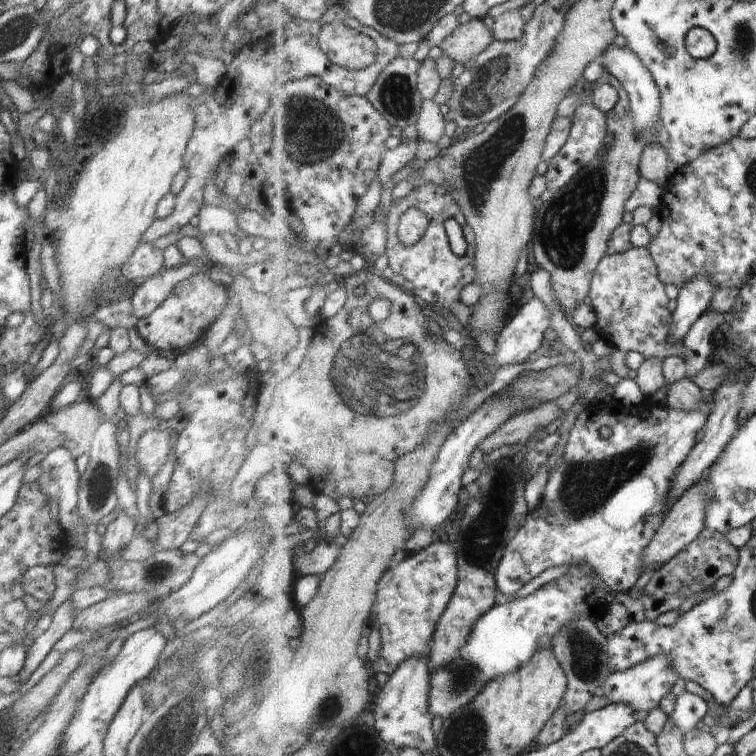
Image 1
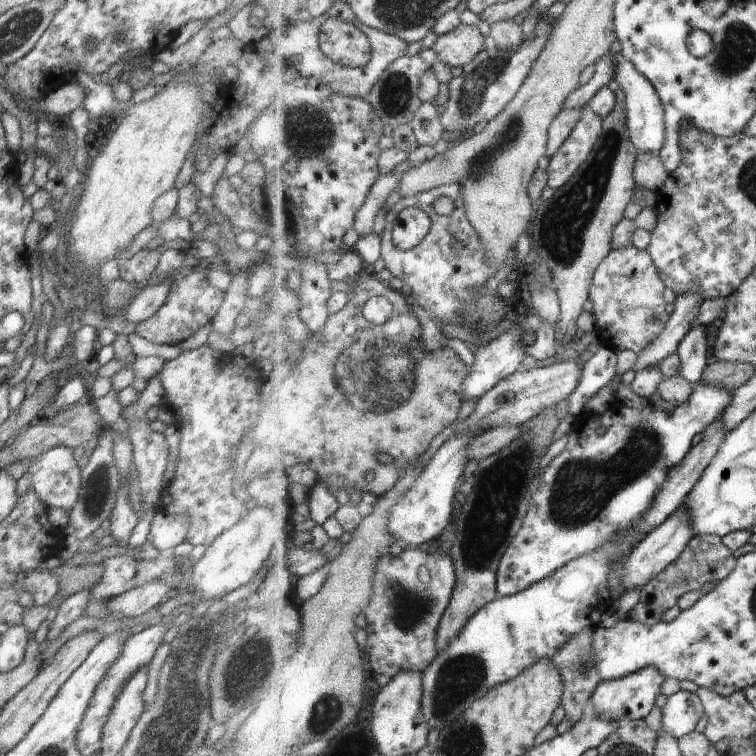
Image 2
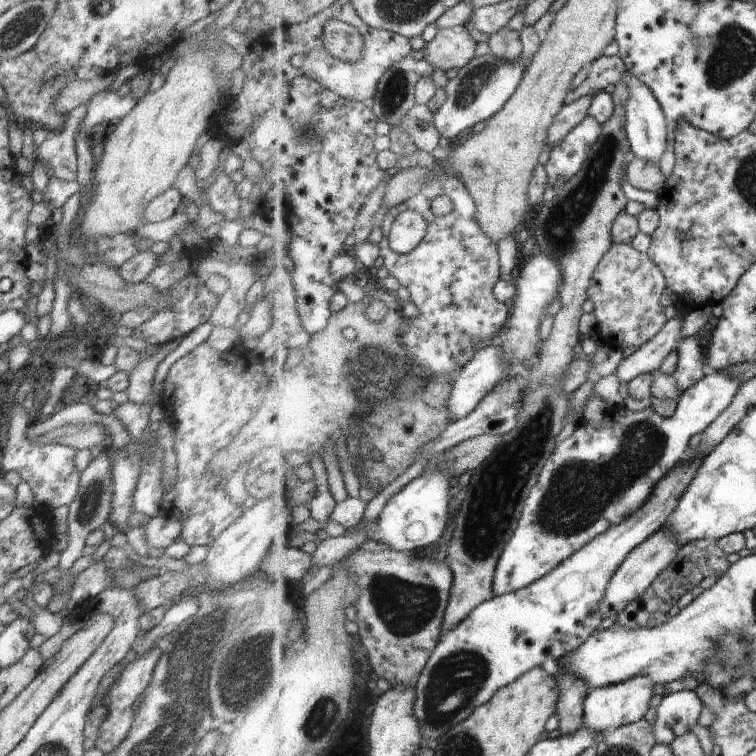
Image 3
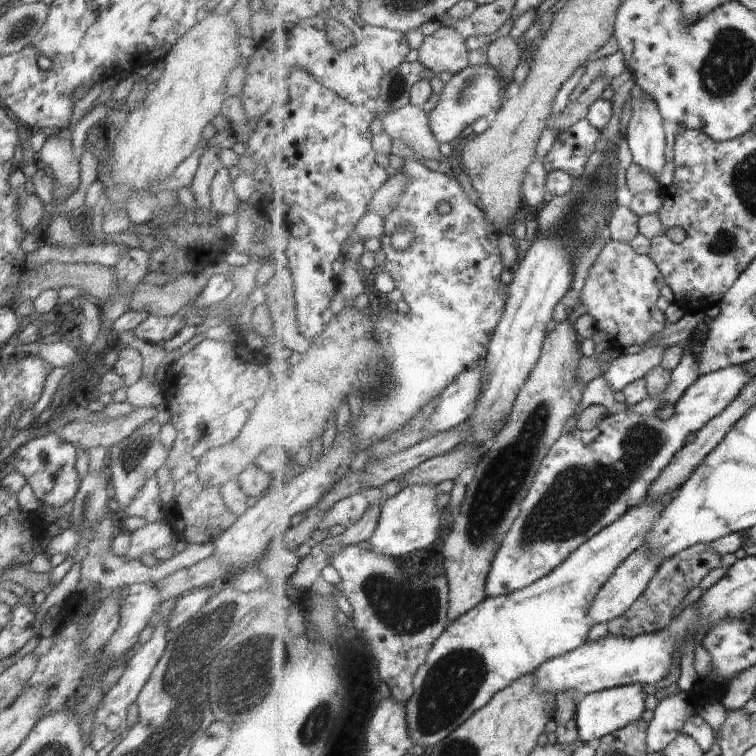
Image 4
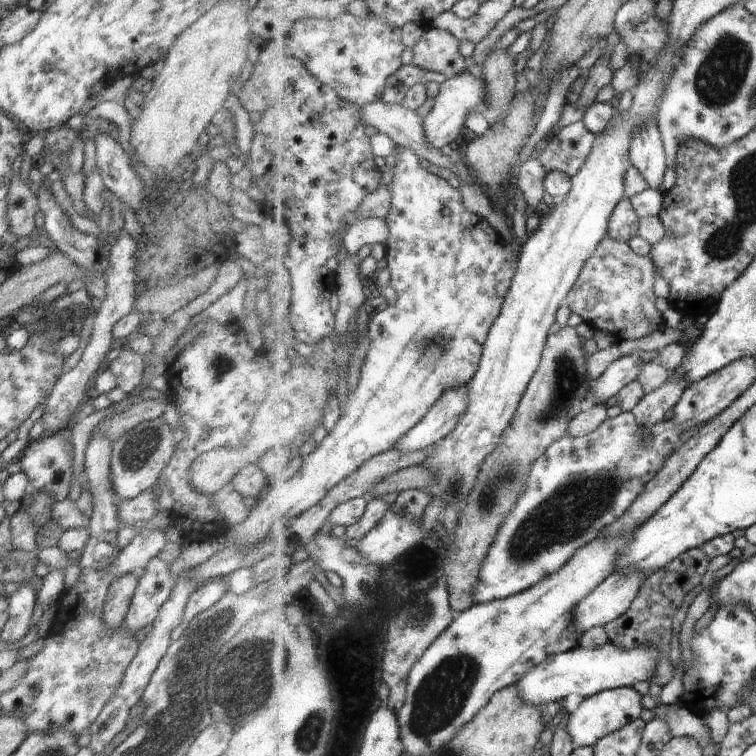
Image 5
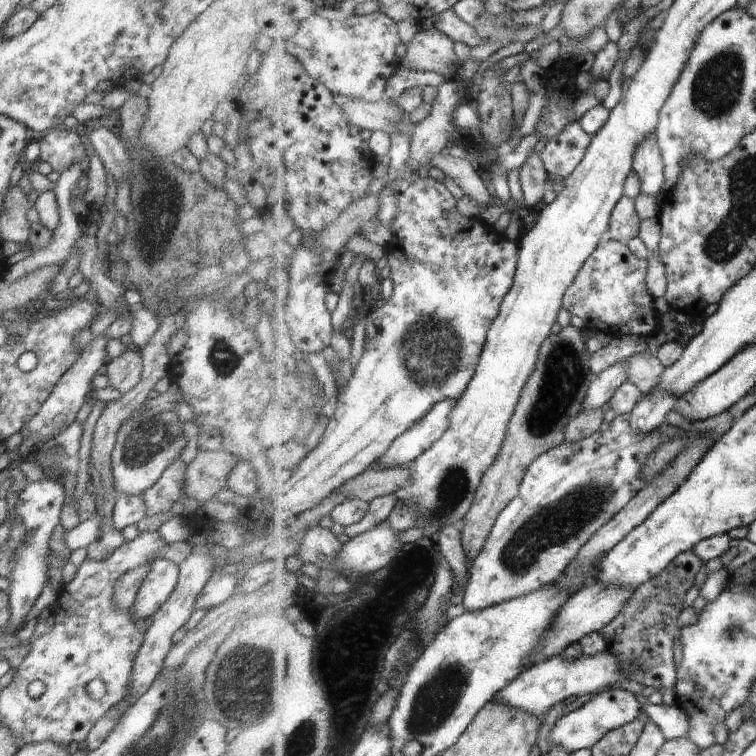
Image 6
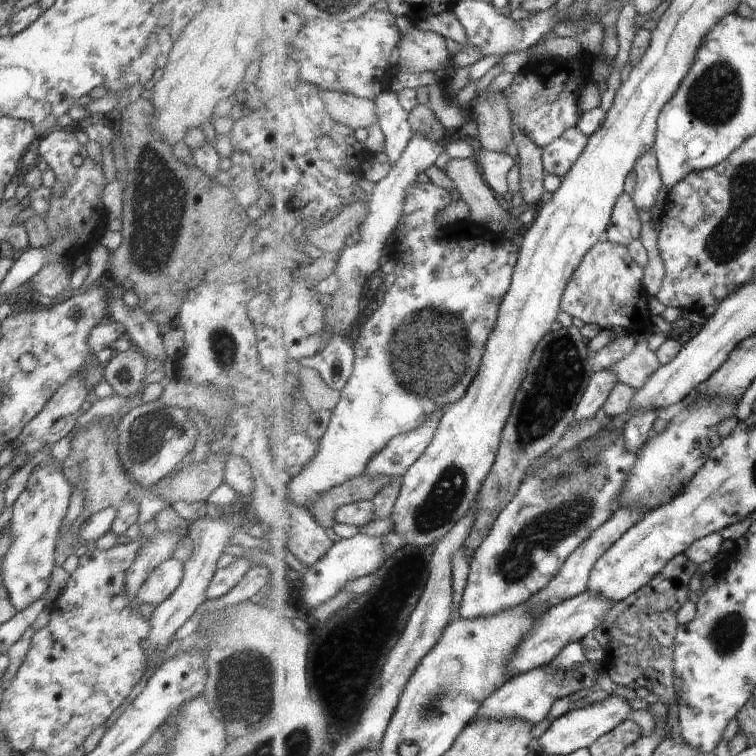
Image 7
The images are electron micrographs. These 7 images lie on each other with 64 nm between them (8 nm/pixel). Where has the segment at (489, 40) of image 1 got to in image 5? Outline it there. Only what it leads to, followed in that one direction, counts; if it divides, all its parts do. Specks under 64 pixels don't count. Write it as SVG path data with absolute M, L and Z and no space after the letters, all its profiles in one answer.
M432 28L424 32L414 46L414 56L410 61L426 70L447 74L450 79L458 77L469 70L460 42L449 30Z

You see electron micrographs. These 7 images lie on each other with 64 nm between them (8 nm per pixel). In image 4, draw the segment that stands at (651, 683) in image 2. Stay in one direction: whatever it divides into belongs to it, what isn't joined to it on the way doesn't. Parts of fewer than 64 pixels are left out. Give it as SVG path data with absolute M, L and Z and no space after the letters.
M644 683L622 685L586 695L579 704L577 716L579 731L581 732L580 740L586 744L597 744L605 736L642 719L644 712L647 711L646 708L648 708L646 706L648 692L644 690L644 685Z

